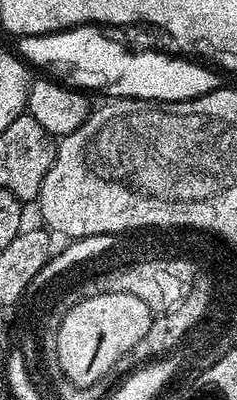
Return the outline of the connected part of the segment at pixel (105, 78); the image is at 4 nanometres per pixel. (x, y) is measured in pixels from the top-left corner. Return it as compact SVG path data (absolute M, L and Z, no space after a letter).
M83 24L67 31L55 31L49 35L23 35L17 40L16 52L30 66L45 69L50 76L61 80L66 86L83 91L103 89L106 87L108 96L112 98L157 100L171 102L173 100L189 100L215 91L221 85L218 75L207 69L206 64L191 60L171 57L155 51L131 51L122 40L122 31L113 25Z

